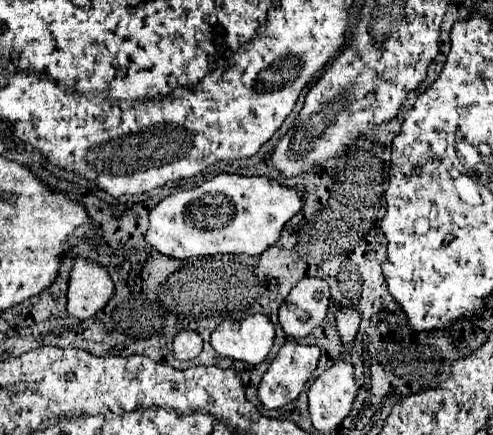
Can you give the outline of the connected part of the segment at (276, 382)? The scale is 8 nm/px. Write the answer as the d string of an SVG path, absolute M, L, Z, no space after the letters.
M284 343L276 355L276 359L270 363L268 371L262 375L262 381L258 385L258 397L266 409L280 409L286 403L294 401L300 391L304 389L308 377L318 365L320 349L314 345L300 345L300 343Z

